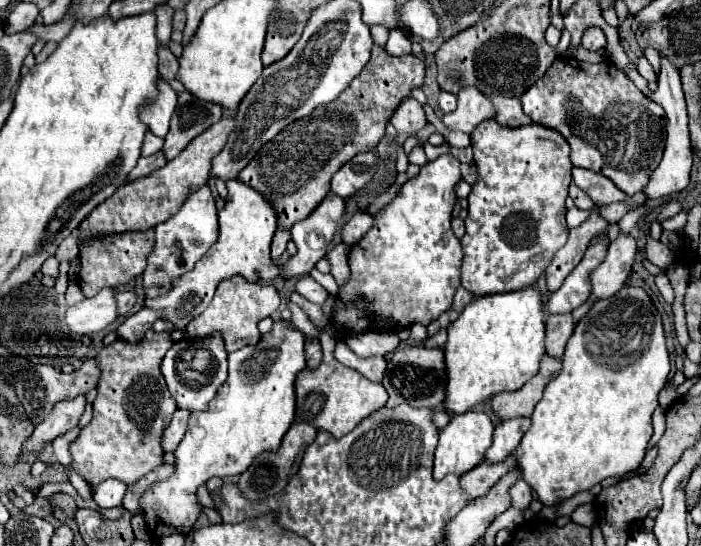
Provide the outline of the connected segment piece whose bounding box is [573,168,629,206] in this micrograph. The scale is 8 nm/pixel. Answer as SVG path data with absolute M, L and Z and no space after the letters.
M573 168L573 182L589 194L589 198L599 204L599 206L607 206L615 202L627 202L629 196L625 192L621 192L611 180L607 180L603 174L591 172L591 170L583 170L583 168Z

